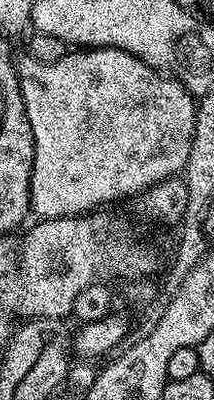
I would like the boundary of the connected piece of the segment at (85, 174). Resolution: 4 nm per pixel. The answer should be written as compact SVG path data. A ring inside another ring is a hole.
M95 46L93 48L78 48L66 53L60 60L52 60L52 64L40 64L40 60L32 60L29 56L17 59L18 83L24 96L24 108L28 116L28 124L32 124L32 140L34 141L34 159L32 160L32 180L29 184L31 211L39 219L67 218L89 213L99 209L102 204L114 202L128 196L132 198L141 195L148 187L163 182L165 179L181 175L186 169L189 150L192 148L194 136L194 119L196 111L195 95L190 94L177 78L154 70L144 60L132 56L123 50L111 46Z

